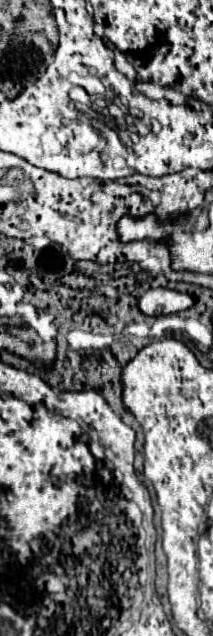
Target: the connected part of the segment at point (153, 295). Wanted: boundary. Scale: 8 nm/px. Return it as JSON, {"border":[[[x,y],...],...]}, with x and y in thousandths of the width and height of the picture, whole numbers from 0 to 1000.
{"border":[[[704,453],[648,475],[657,487],[695,497],[742,494],[817,494],[883,487],[911,478],[911,469],[864,459],[826,459],[798,453]]]}

